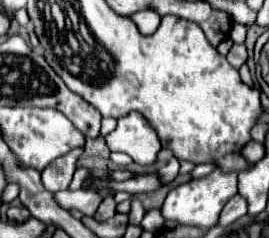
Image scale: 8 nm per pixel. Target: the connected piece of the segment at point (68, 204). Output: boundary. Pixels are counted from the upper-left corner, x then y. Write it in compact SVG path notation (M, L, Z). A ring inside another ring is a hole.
M63 190L53 194L55 200L59 202L59 206L63 206L65 210L69 208L77 208L81 210L85 216L93 216L103 200L103 196L99 192L91 192L91 190Z

